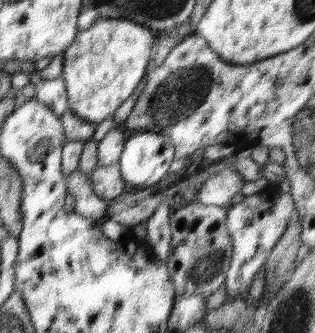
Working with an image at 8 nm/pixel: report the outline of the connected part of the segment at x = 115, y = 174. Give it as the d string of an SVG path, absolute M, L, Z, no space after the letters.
M119 161L107 167L97 167L93 173L88 174L88 181L94 194L107 201L119 197L128 190L120 174Z

